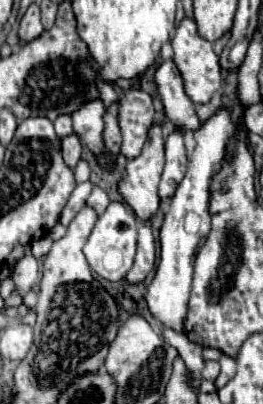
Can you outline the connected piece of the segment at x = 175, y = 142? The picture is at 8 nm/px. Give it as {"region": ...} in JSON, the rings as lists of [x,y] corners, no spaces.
{"region":[[[170,131],[168,139],[166,139],[166,167],[162,173],[162,181],[160,181],[160,199],[164,201],[166,197],[172,197],[180,179],[184,177],[186,171],[186,151],[184,151],[184,141],[182,141],[182,131]]]}

